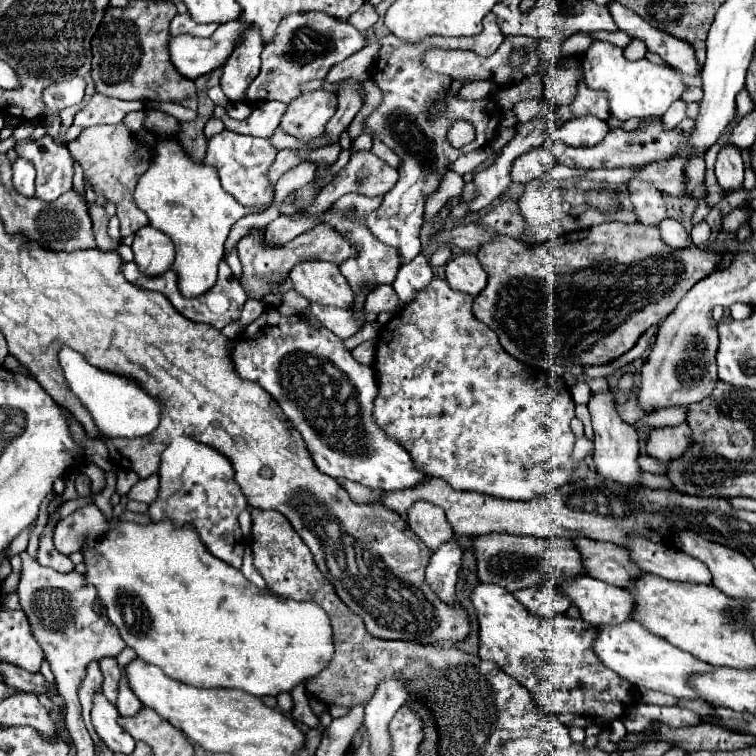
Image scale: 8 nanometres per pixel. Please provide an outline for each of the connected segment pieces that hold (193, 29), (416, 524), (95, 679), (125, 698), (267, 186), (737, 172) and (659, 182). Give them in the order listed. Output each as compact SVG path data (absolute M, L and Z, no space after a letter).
M188 12L176 14L174 20L170 22L170 34L174 34L174 36L176 34L192 34L192 36L206 38L206 36L212 36L216 28L218 26L214 26L214 24L198 24L198 22L194 22Z
M416 502L410 508L408 526L424 544L428 544L432 552L436 552L440 544L454 538L442 508L428 502Z
M92 662L88 666L88 674L86 678L82 680L82 688L80 688L80 704L82 704L82 710L84 710L84 722L86 722L86 728L96 744L96 748L102 748L104 742L96 736L96 730L94 726L90 724L90 710L92 710L92 700L96 698L96 694L100 694L100 688L102 688L102 672L100 672L100 666L98 662Z
M126 678L120 680L120 694L118 694L116 708L118 708L120 716L124 716L124 718L132 718L132 716L136 716L136 714L144 708L142 702L140 702L140 700L134 696L134 692L128 688Z
M224 130L208 140L208 152L204 164L210 164L218 170L222 188L232 194L246 208L260 208L274 200L274 184L268 178L268 170L276 158L276 148L270 146L264 138L254 138L246 134L236 134Z
M724 142L724 146L718 152L716 158L716 180L720 188L740 188L744 180L744 166L740 158L740 150L736 146L730 146L730 142Z
M674 156L666 162L654 162L644 168L640 168L634 178L652 182L662 194L674 196L674 198L690 198L686 192L686 156Z

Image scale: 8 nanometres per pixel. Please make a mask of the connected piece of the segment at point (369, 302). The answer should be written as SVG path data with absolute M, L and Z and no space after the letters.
M378 286L378 290L370 290L370 298L366 298L366 312L380 314L384 310L396 310L398 296L392 286Z

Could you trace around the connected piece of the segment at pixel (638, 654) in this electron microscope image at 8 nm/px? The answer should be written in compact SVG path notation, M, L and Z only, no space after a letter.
M634 620L622 622L622 626L602 626L592 642L592 650L606 668L632 682L632 686L666 692L676 698L698 698L698 692L686 684L686 678L690 674L706 672L712 668L710 664L700 662L692 654L672 646L664 638L650 634Z

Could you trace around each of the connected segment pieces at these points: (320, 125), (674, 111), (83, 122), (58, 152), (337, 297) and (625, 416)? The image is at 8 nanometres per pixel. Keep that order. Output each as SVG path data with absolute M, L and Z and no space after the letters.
M328 90L300 94L288 104L280 126L296 138L318 138L324 132L328 120L334 116L336 104L336 94L330 94Z
M684 100L674 102L674 104L670 106L670 110L662 116L664 128L676 128L676 126L686 118L686 108L688 108L688 104L686 104Z
M94 94L90 102L76 114L74 124L88 128L96 124L118 124L132 110L142 110L144 102L124 102L116 98L106 98L102 94Z
M44 136L40 140L26 140L16 144L16 152L22 158L34 160L36 168L36 198L52 202L64 192L72 190L72 156L66 146L54 138Z
M306 260L290 270L292 288L312 302L348 308L352 304L352 290L338 266L332 262Z
M634 386L634 390L632 390L634 394L630 396L630 400L626 402L626 404L616 404L616 410L618 410L618 414L620 414L620 418L626 422L626 424L636 424L640 418L642 418L642 408L638 406L638 402L636 402L636 394L638 394L638 386Z

